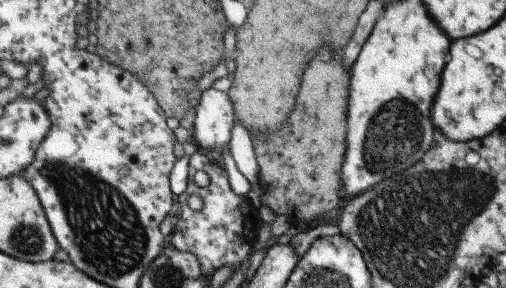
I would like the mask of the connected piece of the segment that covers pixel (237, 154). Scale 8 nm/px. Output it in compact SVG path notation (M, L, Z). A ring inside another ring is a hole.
M236 120L232 129L231 144L228 147L237 168L252 186L247 196L257 207L263 204L262 187L260 186L261 168L251 133L240 121Z

